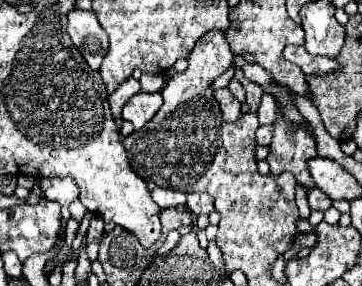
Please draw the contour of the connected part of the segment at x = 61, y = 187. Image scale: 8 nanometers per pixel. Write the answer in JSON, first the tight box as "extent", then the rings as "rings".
{"extent":[39,178,79,206],"rings":[[[41,178],[39,186],[43,192],[43,198],[55,200],[61,206],[69,206],[73,200],[79,198],[77,184],[73,182],[73,178]]]}

